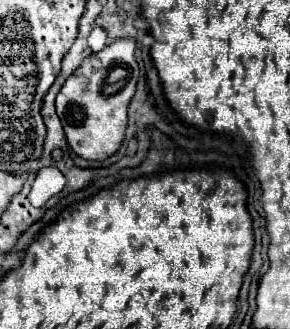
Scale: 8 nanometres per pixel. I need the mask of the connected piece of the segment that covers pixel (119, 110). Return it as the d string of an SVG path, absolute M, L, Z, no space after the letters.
M116 40L98 54L90 54L84 64L66 80L58 98L56 112L62 120L70 150L84 160L106 160L124 140L126 108L138 82L138 64L134 60L136 42Z

